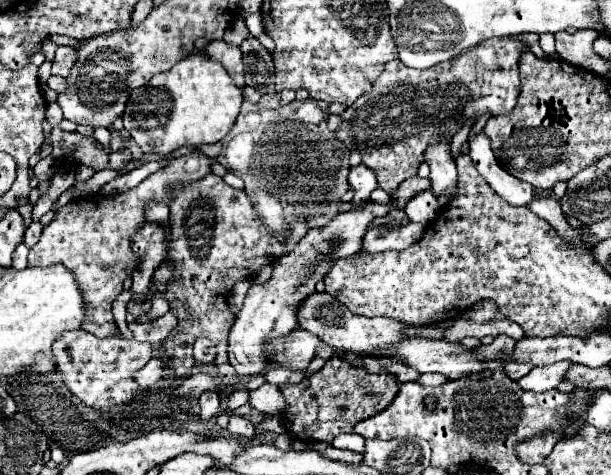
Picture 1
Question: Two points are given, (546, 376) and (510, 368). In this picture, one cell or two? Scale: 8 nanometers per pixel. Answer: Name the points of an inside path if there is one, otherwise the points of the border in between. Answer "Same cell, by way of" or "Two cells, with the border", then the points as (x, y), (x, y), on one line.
Two cells, with the border (517, 381), (521, 379), (521, 377), (527, 375), (527, 373), (529, 373), (529, 371), (531, 371), (531, 369), (533, 369), (534, 366)

